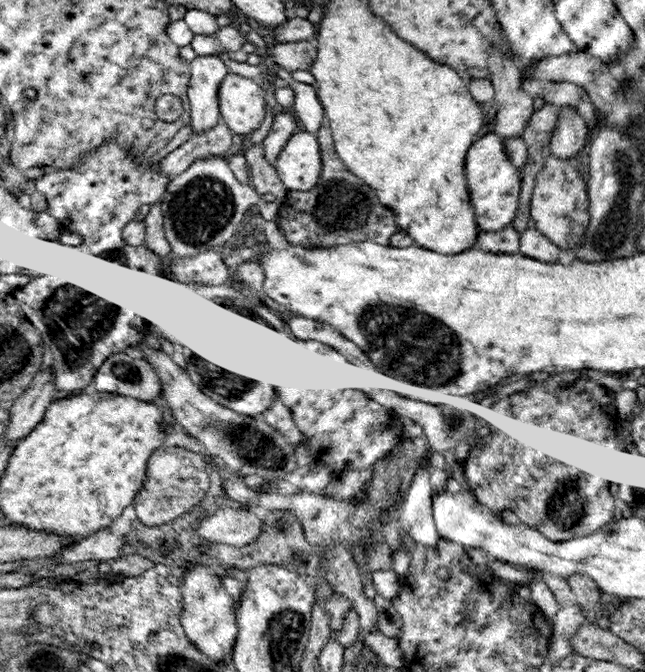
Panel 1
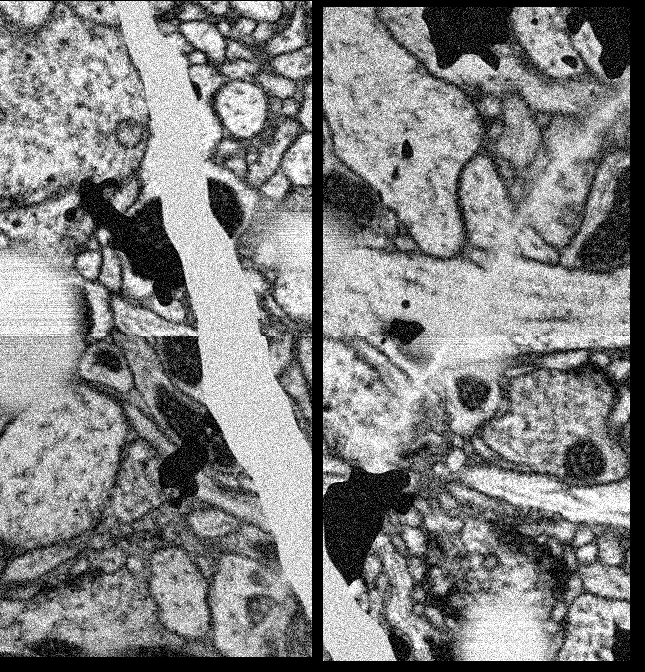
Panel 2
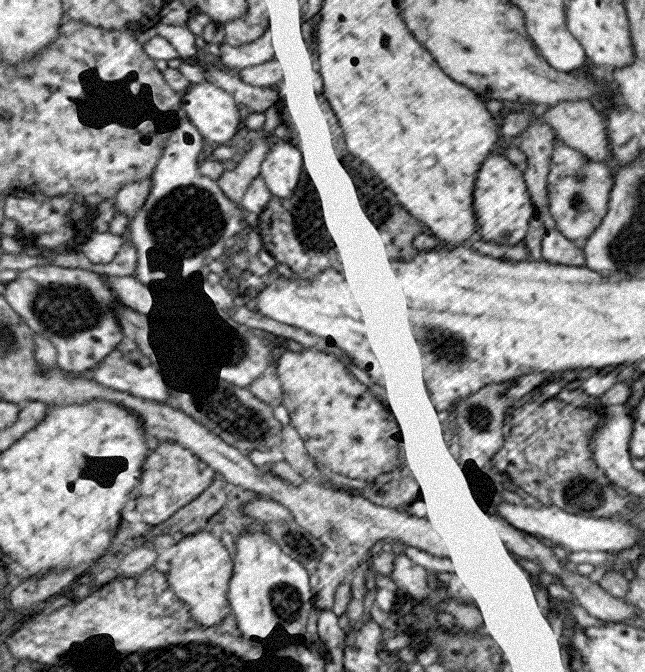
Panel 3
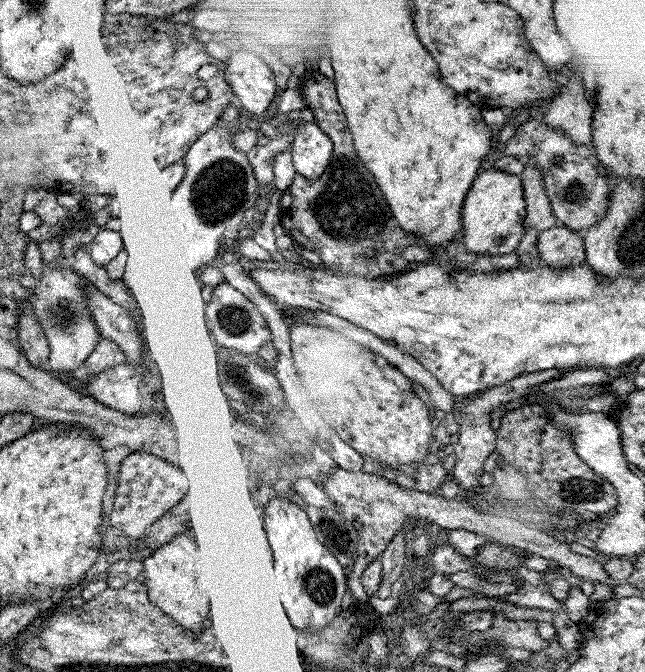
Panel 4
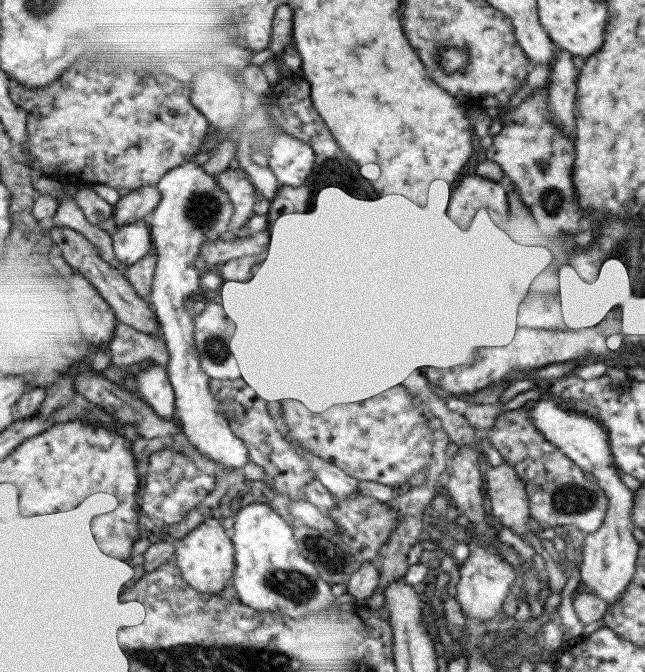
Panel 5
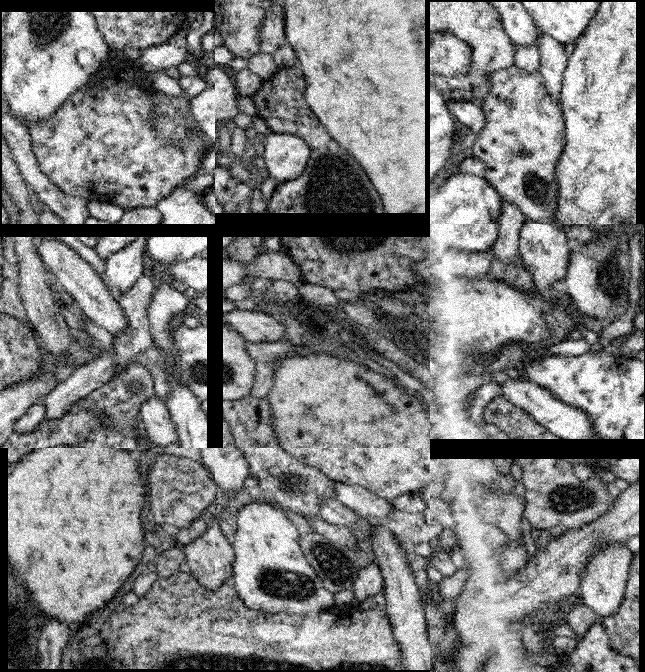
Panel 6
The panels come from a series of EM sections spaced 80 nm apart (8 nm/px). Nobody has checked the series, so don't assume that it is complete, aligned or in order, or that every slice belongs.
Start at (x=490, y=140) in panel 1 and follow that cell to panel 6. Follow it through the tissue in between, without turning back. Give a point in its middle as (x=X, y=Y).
(x=459, y=222)

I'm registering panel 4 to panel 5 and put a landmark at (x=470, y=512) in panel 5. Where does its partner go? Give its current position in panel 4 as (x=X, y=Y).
(x=478, y=500)

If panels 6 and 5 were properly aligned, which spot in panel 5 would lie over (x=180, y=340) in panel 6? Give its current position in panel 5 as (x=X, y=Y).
(x=187, y=320)

